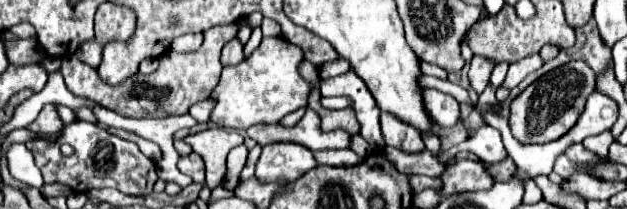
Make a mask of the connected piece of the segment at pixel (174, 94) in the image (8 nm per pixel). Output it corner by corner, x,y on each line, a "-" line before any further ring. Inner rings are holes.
215,26
204,32
205,40
197,52
179,54
179,52
165,52
161,56
161,66
157,72
145,76
145,74
133,74
121,84
109,86
97,76
97,68
61,68
65,86
75,96
85,96
93,102
103,104
107,110
117,112
119,116
127,118
165,118
173,114
187,114
191,104
199,100
207,100
211,90
217,86
219,74
221,74
221,48
237,36
237,26

